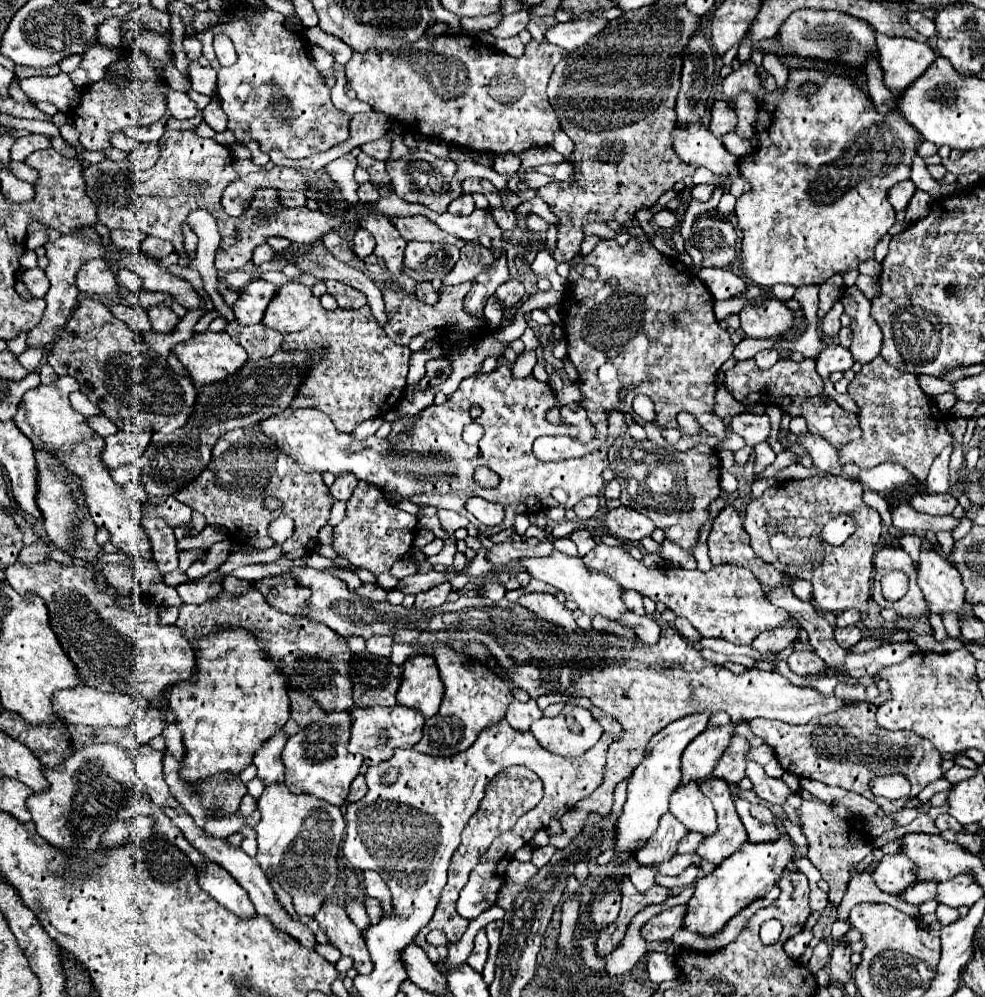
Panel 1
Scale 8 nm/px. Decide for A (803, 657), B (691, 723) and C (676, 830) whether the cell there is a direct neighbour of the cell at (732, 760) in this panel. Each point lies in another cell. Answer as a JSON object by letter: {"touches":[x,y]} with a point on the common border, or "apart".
{"A":"apart","B":"apart","C":"apart"}

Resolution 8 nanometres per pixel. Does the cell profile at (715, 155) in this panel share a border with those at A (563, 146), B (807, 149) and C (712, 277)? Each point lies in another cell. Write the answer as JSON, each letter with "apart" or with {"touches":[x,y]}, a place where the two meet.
{"A":"apart","B":{"touches":[743,178]},"C":"apart"}

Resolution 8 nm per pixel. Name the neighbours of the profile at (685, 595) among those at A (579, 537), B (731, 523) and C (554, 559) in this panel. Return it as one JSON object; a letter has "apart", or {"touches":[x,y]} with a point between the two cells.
{"A":{"touches":[591,549]},"B":{"touches":[737,566]},"C":{"touches":[601,572]}}

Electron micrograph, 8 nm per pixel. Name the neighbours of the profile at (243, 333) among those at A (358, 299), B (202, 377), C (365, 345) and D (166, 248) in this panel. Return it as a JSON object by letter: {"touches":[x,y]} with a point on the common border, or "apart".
{"A":"apart","B":{"touches":[237,343]},"C":{"touches":[276,331]},"D":"apart"}

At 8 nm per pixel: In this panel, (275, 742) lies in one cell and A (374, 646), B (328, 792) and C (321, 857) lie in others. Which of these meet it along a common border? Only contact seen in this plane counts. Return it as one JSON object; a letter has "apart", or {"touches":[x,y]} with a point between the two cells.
{"A":"apart","B":{"touches":[282,760]},"C":{"touches":[274,781]}}

